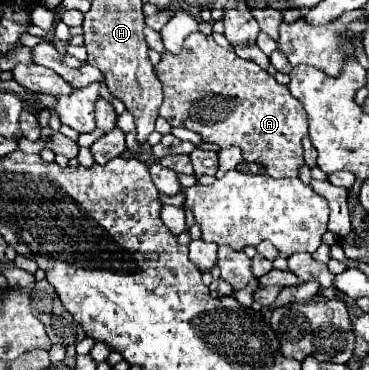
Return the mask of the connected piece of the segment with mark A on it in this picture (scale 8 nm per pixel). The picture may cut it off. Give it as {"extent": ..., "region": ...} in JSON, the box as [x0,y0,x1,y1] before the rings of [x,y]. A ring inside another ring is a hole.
{"extent":[154,32,308,178],"region":[[[194,32],[184,42],[180,54],[164,52],[158,66],[154,66],[158,80],[164,88],[164,102],[160,106],[160,116],[170,122],[170,126],[182,126],[194,130],[202,136],[204,142],[216,146],[238,146],[246,162],[256,162],[266,168],[266,174],[272,178],[296,178],[304,166],[304,148],[302,138],[308,134],[306,110],[302,104],[292,98],[286,86],[278,84],[274,76],[262,70],[250,60],[242,60],[232,50],[222,48],[214,42],[212,36]]]}

